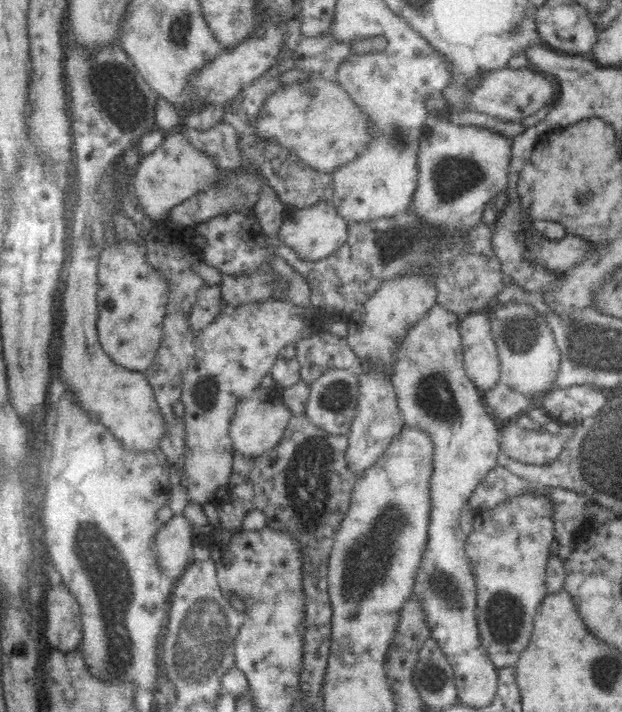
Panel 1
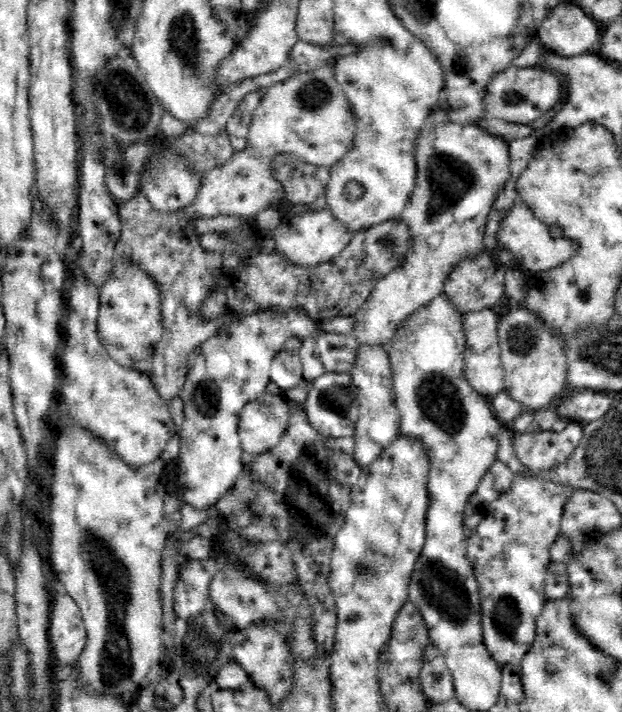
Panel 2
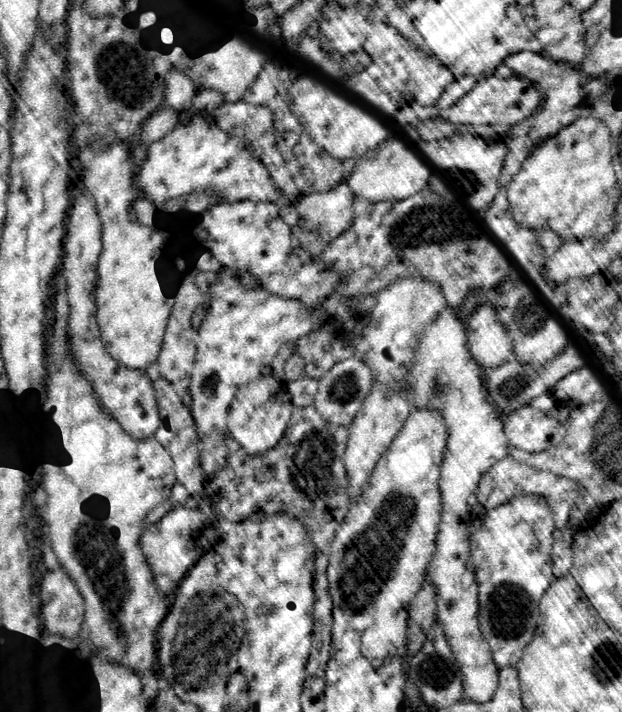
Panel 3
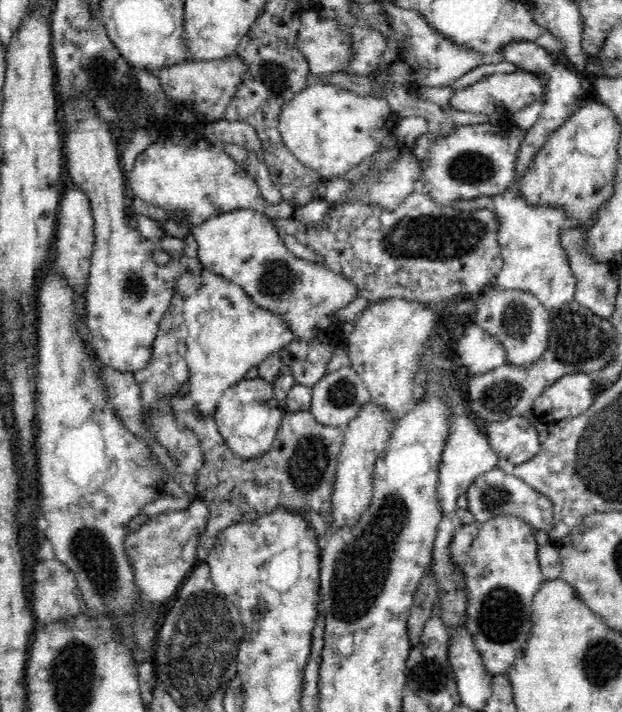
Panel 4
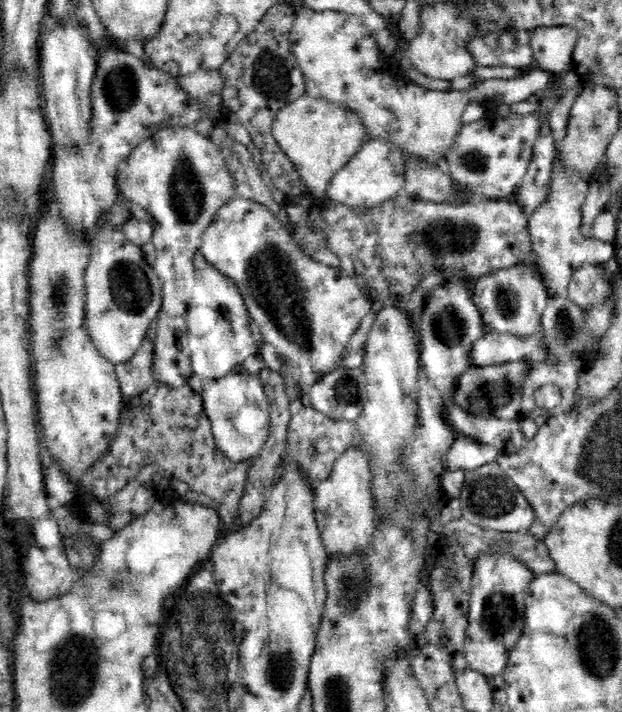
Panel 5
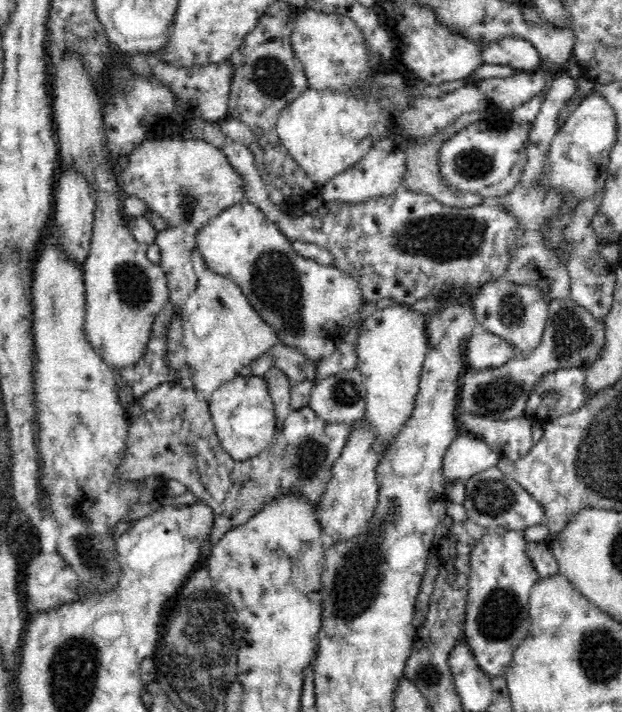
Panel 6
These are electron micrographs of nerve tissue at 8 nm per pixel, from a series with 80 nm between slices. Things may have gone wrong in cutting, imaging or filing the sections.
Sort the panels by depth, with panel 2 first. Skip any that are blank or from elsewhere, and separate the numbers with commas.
2, 1, 3, 4, 6, 5

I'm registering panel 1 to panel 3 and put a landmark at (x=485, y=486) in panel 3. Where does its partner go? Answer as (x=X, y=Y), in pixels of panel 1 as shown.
(x=477, y=494)

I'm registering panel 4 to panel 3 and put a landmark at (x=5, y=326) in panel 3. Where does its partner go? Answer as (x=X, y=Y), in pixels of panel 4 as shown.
(x=2, y=329)

